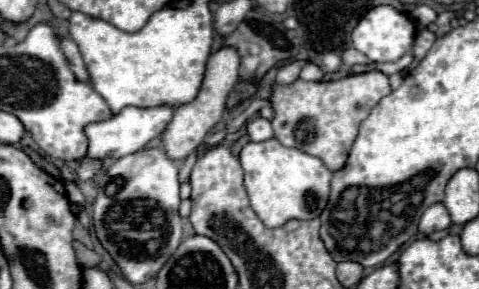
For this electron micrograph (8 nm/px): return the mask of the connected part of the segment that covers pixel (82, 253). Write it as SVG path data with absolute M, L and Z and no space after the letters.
M74 241L74 247L76 247L76 255L78 255L78 261L82 267L96 267L100 263L100 255L92 249L88 249L86 245Z

